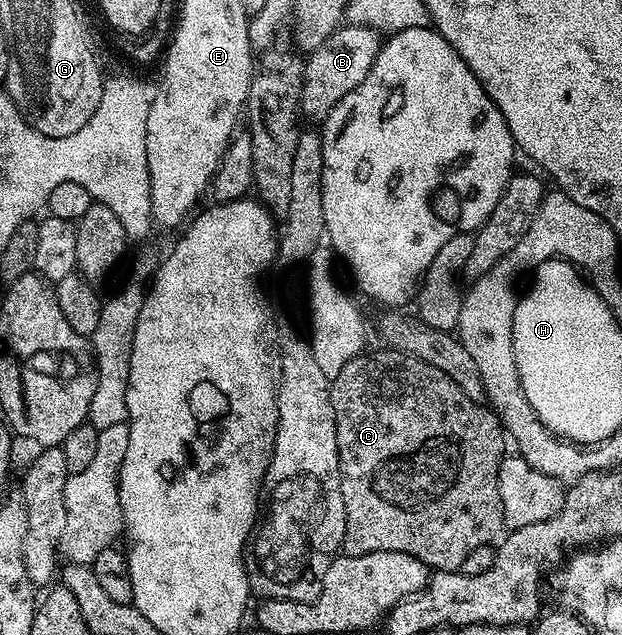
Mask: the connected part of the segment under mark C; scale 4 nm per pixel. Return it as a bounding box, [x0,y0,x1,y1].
[331,347,505,573]

